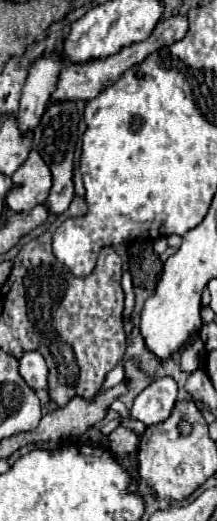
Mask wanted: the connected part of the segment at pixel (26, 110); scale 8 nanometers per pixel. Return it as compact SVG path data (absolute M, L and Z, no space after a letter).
M57 55L41 57L31 65L17 111L17 125L21 133L31 133L39 125L41 115L45 113L45 107L49 103L49 95L55 89L61 67L63 65Z

